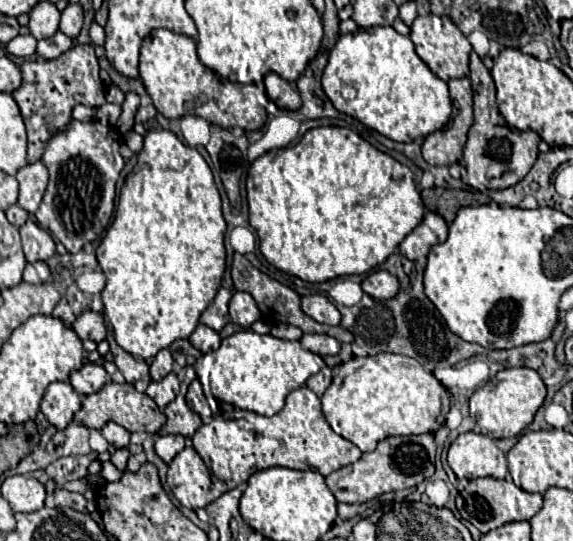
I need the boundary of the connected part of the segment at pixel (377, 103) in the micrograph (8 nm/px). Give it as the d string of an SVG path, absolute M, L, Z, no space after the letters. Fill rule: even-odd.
M373 26L373 28L359 28L351 34L339 36L337 44L333 46L327 66L323 70L323 88L333 106L339 112L353 116L355 120L363 122L365 126L377 130L379 134L395 140L395 142L413 142L419 136L429 136L441 130L451 116L451 100L447 82L441 80L437 74L425 68L425 62L413 52L413 42L407 36L401 36L393 26ZM341 82L351 84L357 90L355 100L343 100L339 94Z

